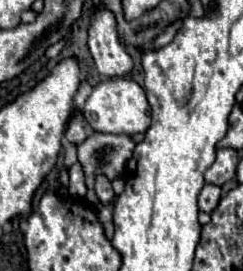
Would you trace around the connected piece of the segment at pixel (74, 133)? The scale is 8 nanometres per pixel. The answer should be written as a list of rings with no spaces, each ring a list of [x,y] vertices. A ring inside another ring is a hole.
[[[74,110],[72,112],[72,118],[70,118],[68,126],[66,126],[66,138],[70,142],[80,144],[86,136],[88,134],[86,134],[86,128],[84,128],[84,122],[82,122],[82,114],[80,114],[80,110]]]

